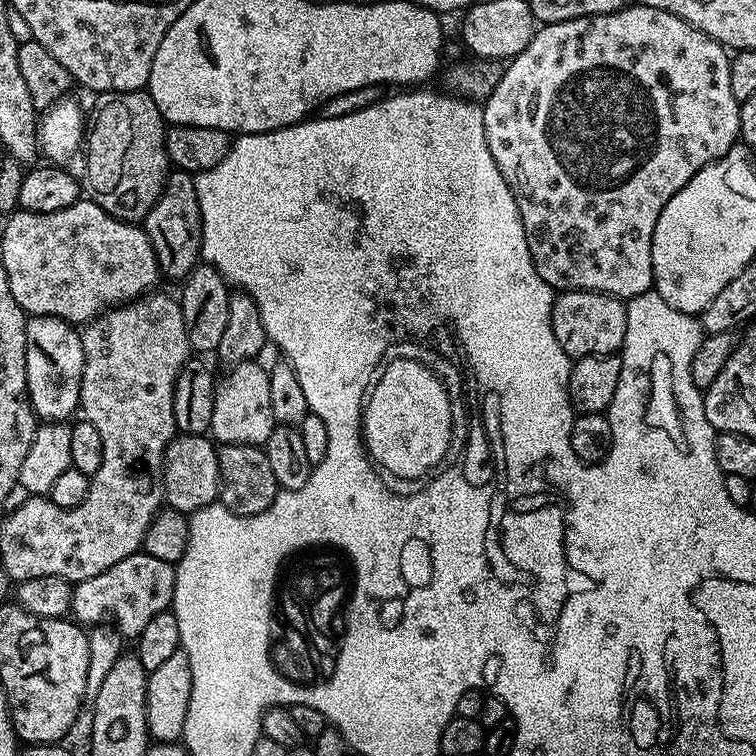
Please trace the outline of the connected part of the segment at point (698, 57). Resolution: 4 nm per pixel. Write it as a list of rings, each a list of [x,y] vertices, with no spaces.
[[[638,2],[629,3],[610,14],[583,16],[537,27],[530,46],[507,61],[498,86],[483,101],[482,107],[486,146],[490,146],[498,170],[518,202],[520,223],[526,230],[526,242],[538,274],[542,274],[553,290],[605,292],[607,296],[617,296],[625,302],[653,287],[652,239],[658,214],[662,214],[666,202],[670,202],[670,198],[674,198],[674,194],[678,194],[678,190],[682,190],[698,170],[721,160],[740,136],[740,104],[730,90],[730,56],[724,45],[702,34],[702,30],[690,26],[682,18]]]

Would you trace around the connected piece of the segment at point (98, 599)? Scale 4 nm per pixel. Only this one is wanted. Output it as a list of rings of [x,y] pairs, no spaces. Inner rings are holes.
[[[141,550],[130,554],[130,558],[122,558],[122,562],[114,562],[110,570],[102,570],[94,578],[75,581],[70,616],[81,626],[100,626],[107,622],[121,637],[135,638],[157,614],[171,609],[177,582],[175,564],[162,562],[162,558]]]

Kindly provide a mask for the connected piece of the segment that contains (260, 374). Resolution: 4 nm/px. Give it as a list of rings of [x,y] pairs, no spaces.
[[[260,362],[238,364],[217,387],[214,398],[214,418],[210,418],[210,436],[217,445],[255,444],[263,446],[278,426],[270,410],[269,369]]]

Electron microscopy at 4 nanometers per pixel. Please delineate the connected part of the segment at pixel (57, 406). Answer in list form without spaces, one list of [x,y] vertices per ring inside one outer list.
[[[28,316],[27,322],[26,382],[32,411],[44,422],[71,421],[77,415],[80,406],[80,387],[84,369],[82,335],[62,318]]]

